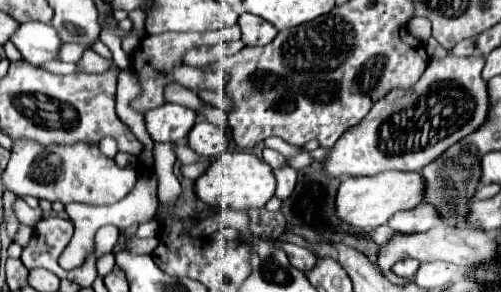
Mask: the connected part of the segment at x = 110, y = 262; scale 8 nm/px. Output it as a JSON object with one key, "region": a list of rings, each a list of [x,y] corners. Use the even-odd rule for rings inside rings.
{"region":[[[106,254],[106,256],[100,256],[98,262],[96,262],[96,270],[100,276],[106,276],[112,268],[114,268],[114,254]]]}

